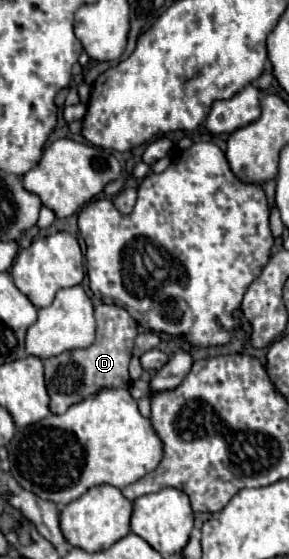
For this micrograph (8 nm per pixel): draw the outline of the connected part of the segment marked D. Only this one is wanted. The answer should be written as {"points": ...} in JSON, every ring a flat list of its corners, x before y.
{"points":[[96,305,96,341,86,349,72,349,44,361,46,389,50,395,50,411,64,413,70,405,88,399,104,387,130,387,128,363,132,357,134,339,138,335,138,325,134,317,118,305]]}

